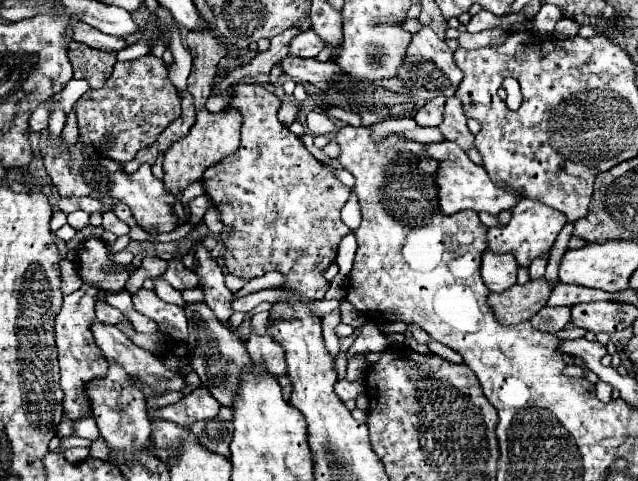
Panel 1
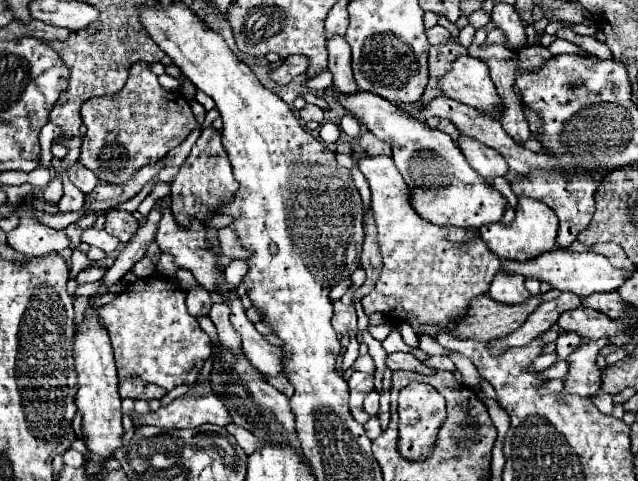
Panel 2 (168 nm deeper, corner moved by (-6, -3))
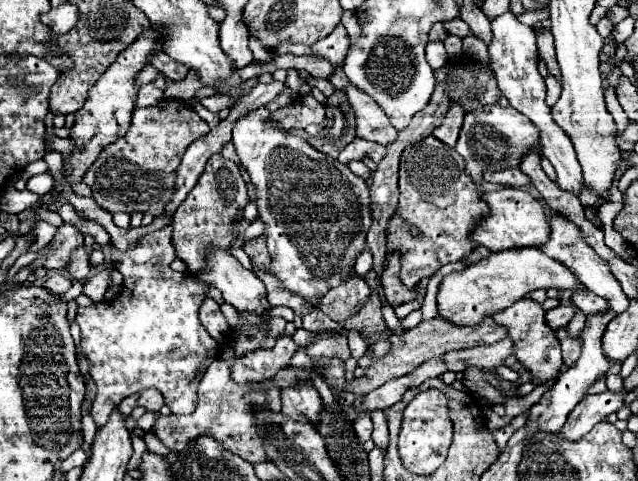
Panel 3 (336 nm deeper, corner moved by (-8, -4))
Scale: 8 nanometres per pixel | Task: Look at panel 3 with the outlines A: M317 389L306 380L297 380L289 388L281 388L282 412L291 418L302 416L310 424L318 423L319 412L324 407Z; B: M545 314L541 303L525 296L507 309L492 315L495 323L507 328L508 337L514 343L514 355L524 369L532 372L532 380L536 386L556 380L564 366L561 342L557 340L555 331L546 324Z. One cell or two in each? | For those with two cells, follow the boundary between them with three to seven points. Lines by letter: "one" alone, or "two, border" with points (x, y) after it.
A: one
B: one

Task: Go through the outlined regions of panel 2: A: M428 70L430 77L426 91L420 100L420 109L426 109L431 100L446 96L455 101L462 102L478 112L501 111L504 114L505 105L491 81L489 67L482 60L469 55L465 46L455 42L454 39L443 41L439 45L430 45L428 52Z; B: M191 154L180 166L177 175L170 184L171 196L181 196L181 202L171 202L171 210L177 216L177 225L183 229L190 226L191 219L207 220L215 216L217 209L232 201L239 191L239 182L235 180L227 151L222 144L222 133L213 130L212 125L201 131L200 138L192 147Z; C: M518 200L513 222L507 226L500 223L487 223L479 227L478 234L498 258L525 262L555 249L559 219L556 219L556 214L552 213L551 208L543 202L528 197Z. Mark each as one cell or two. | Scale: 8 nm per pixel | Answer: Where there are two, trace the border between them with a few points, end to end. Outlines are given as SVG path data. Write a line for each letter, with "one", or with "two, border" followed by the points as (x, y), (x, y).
A: two, border (468, 55), (462, 54), (440, 80), (439, 84), (444, 94)
B: one
C: one

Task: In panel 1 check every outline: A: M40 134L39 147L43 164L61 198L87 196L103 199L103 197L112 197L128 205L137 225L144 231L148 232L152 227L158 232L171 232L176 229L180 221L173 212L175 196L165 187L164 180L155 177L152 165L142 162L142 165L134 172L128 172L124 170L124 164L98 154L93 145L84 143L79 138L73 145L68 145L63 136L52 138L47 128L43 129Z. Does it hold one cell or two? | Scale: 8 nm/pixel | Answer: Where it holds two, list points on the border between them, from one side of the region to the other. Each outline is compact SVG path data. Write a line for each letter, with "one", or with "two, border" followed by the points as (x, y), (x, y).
A: one

